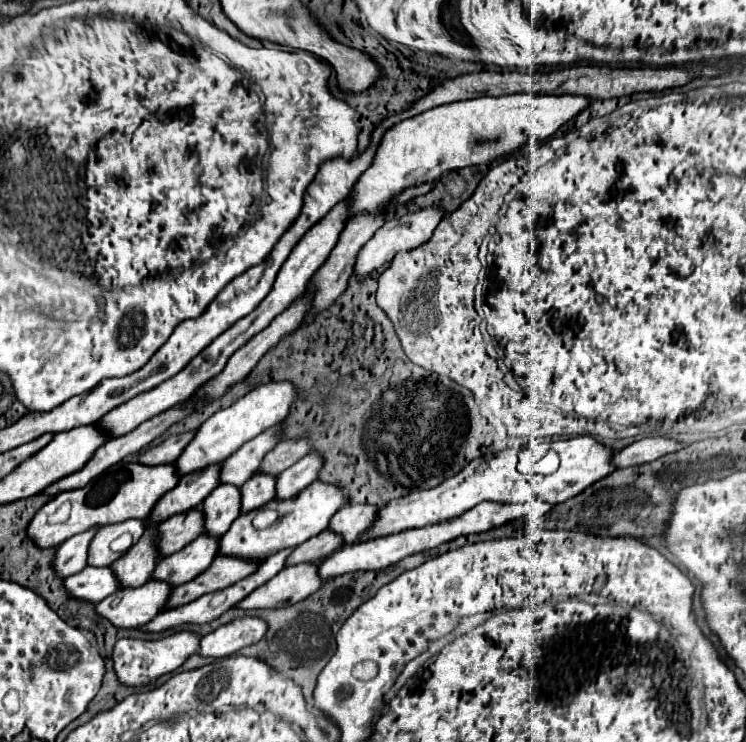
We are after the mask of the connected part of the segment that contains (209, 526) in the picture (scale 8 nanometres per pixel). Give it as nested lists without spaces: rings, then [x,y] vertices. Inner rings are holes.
[[[217,485],[201,503],[205,535],[221,537],[241,515],[241,495],[235,485]]]

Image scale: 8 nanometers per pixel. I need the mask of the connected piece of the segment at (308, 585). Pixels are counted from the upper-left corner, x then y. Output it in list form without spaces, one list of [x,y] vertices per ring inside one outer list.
[[[299,563],[293,567],[281,569],[277,573],[277,577],[273,577],[271,581],[267,581],[253,593],[249,593],[237,607],[245,609],[245,611],[287,607],[287,605],[299,603],[305,597],[309,597],[311,593],[315,593],[319,589],[319,585],[323,585],[323,583],[317,577],[317,565]]]

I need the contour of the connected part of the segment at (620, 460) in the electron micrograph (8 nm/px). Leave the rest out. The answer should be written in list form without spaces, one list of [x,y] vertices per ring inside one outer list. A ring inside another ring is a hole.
[[[645,437],[629,447],[621,449],[615,455],[615,467],[631,467],[631,465],[641,465],[641,463],[651,463],[663,455],[677,453],[685,447],[685,443],[667,439],[667,437]]]

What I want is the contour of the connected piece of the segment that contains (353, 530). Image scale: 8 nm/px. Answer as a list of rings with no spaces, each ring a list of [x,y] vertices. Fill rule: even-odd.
[[[345,505],[331,517],[327,529],[343,537],[345,543],[353,543],[355,537],[359,537],[361,531],[373,523],[377,509],[379,507],[375,505]]]

